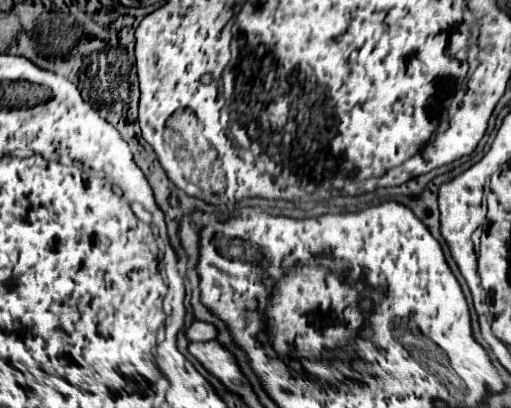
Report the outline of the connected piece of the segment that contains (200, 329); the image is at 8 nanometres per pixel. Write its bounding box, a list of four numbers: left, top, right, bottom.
[185,322,215,342]

